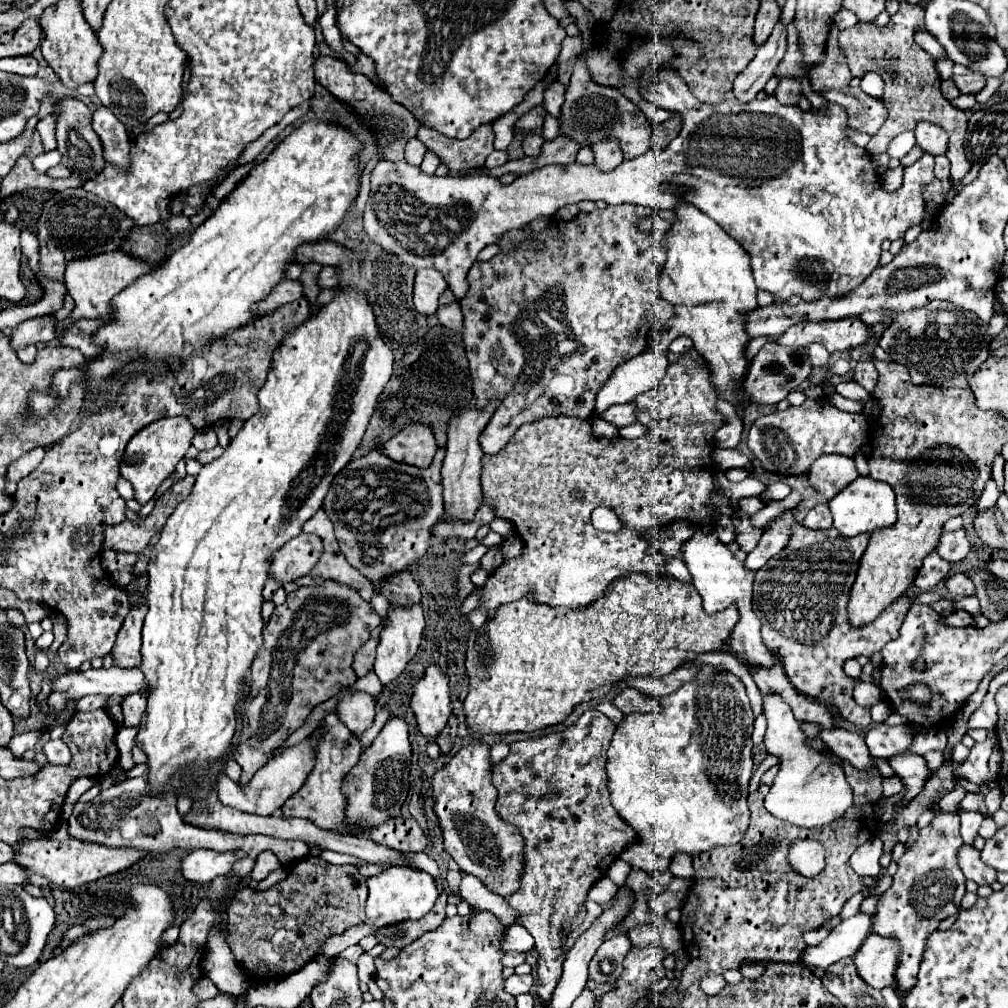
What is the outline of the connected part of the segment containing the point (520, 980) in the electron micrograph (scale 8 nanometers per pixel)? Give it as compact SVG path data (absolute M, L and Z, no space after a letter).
M512 975L512 977L506 979L506 991L510 995L528 993L532 985L534 985L534 977L532 975Z

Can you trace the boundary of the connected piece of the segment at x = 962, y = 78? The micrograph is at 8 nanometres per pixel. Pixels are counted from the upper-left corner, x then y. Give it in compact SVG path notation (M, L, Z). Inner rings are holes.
M954 75L952 81L960 89L960 93L980 93L986 85L986 79L980 75Z

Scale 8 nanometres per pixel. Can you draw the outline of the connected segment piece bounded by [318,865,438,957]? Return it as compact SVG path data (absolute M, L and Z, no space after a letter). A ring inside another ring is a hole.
M394 865L384 869L380 875L370 877L368 879L368 901L366 901L366 921L348 929L344 935L332 935L328 937L328 941L324 941L324 945L320 947L322 957L336 957L340 955L346 947L356 945L362 937L372 935L374 929L380 929L384 925L394 925L400 921L408 921L408 919L420 919L424 917L432 907L434 901L438 899L438 889L436 889L436 881L430 873L420 871L420 869L412 869L406 865Z

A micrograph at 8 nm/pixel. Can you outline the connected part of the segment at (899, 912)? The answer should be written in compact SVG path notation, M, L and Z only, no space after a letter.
M938 807L934 813L932 823L920 829L916 843L900 857L894 881L880 897L872 923L872 933L896 937L900 941L902 957L896 969L896 983L902 993L916 985L916 973L928 933L934 933L942 919L960 911L960 901L966 893L966 877L956 863L956 851L960 851L960 845L964 845L960 837L960 815L958 811L946 813Z

